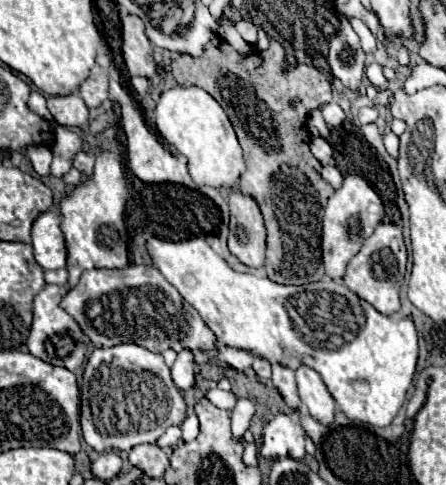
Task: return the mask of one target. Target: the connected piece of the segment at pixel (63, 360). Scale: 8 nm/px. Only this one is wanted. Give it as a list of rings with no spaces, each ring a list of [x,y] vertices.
[[[45,285],[33,299],[33,323],[31,323],[31,333],[27,339],[29,353],[51,363],[51,365],[61,365],[69,371],[75,371],[83,365],[85,353],[87,353],[87,339],[77,325],[77,321],[61,309],[61,299],[67,295],[67,289],[63,285]]]

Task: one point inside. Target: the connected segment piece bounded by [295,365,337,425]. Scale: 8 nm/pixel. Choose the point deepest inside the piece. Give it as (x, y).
(312, 391)

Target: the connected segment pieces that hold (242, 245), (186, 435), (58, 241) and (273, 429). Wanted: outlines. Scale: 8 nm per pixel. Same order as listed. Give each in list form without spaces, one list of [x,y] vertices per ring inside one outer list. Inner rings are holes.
[[[241,191],[229,193],[229,249],[247,267],[265,263],[265,225],[257,201]]]
[[[195,413],[187,415],[187,419],[183,421],[181,429],[183,429],[183,441],[191,441],[191,439],[195,439],[197,433],[199,433],[199,421],[197,421],[197,415],[195,415]]]
[[[45,211],[41,213],[31,229],[31,245],[35,251],[35,261],[43,269],[59,269],[65,267],[67,249],[65,239],[59,227],[59,213]]]
[[[287,413],[275,415],[263,433],[261,443],[261,457],[265,459],[279,459],[279,457],[305,457],[305,431],[301,423]]]

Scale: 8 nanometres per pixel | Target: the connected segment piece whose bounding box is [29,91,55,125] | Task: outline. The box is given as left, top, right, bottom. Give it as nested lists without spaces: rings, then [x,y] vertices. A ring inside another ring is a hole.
[[[37,91],[31,93],[31,97],[29,97],[29,107],[31,107],[31,111],[37,111],[41,117],[45,117],[51,125],[55,125],[55,119],[53,119],[53,115],[49,113],[47,101],[45,101],[45,97],[43,97],[41,93],[37,93]]]

